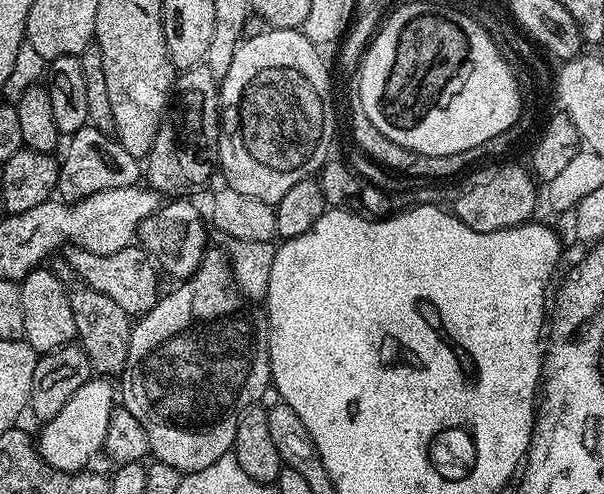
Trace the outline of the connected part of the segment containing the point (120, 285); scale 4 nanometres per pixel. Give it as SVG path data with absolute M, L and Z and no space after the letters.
M66 244L62 246L60 256L61 259L69 262L74 272L78 273L79 280L100 290L100 294L112 298L112 302L116 302L120 310L127 312L131 318L145 316L158 300L160 295L159 273L156 271L155 261L137 245L130 245L124 251L116 251L113 255L98 255L82 247L76 247L74 244Z

